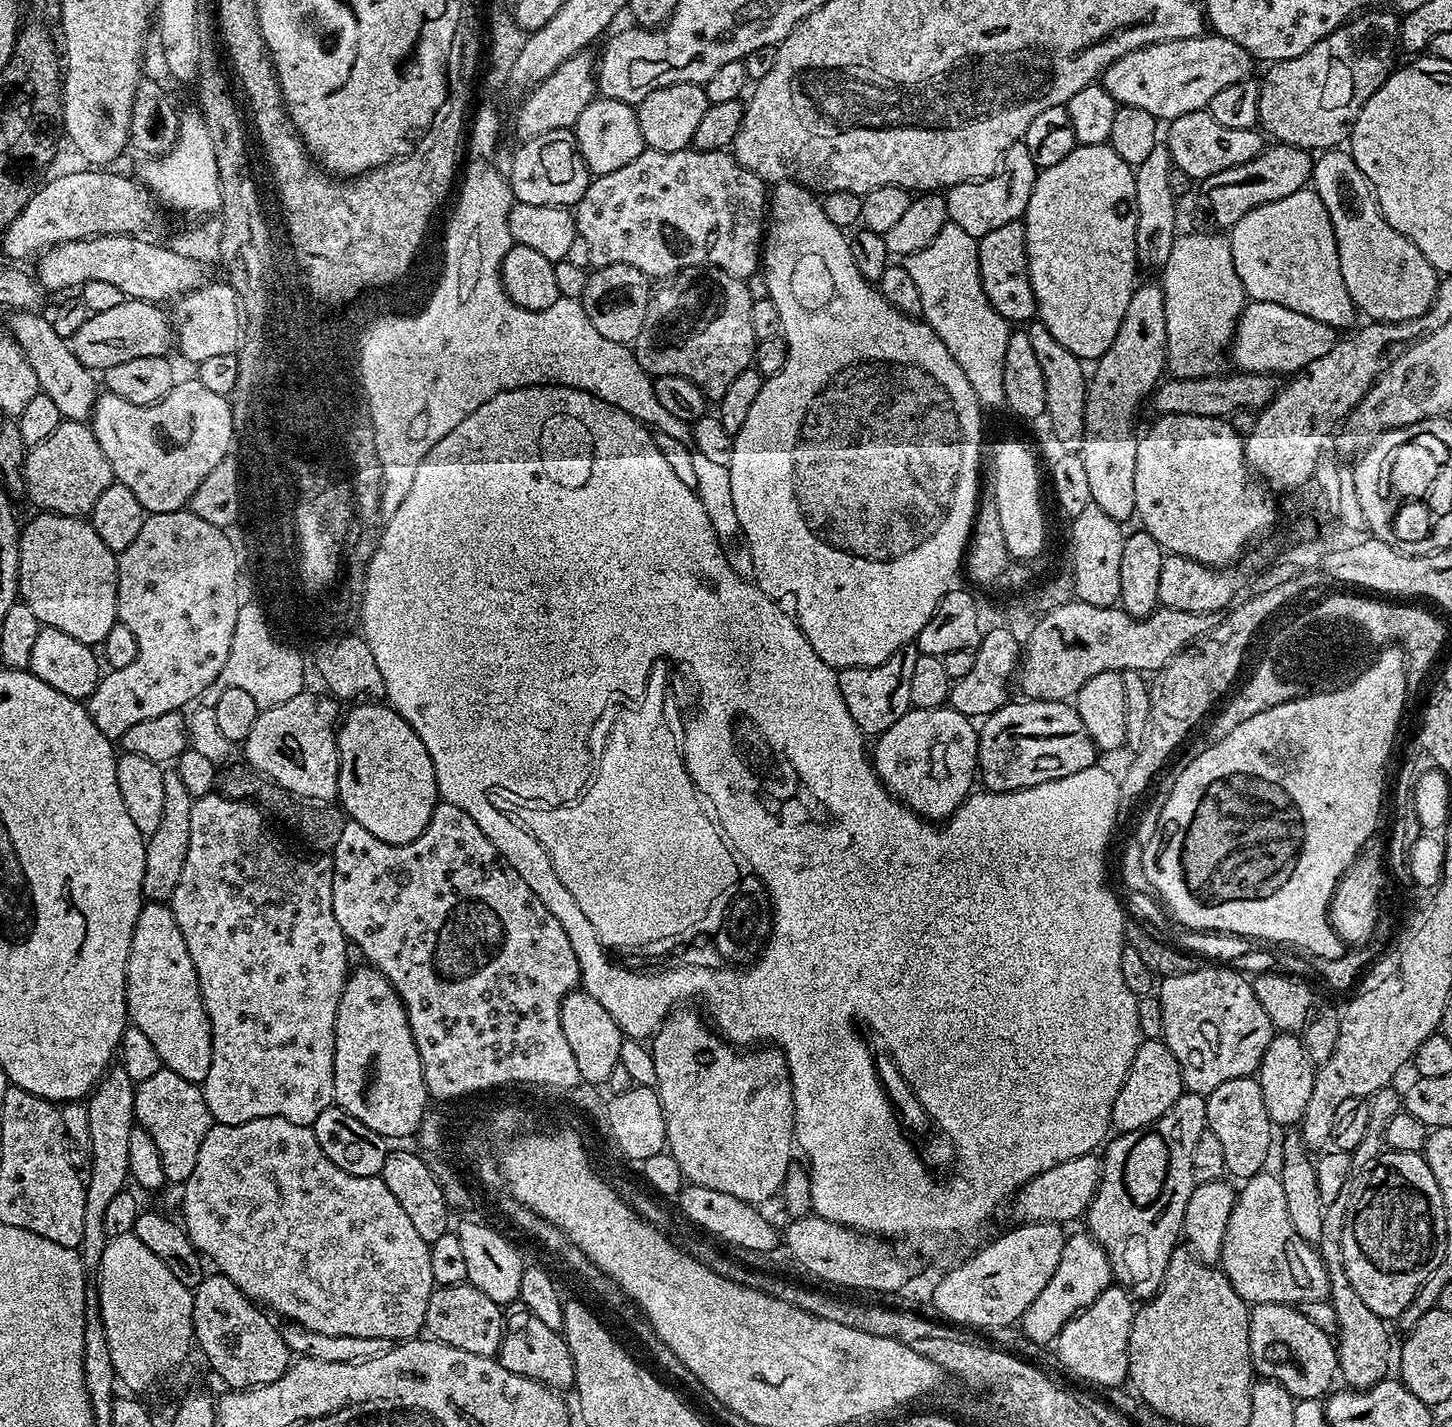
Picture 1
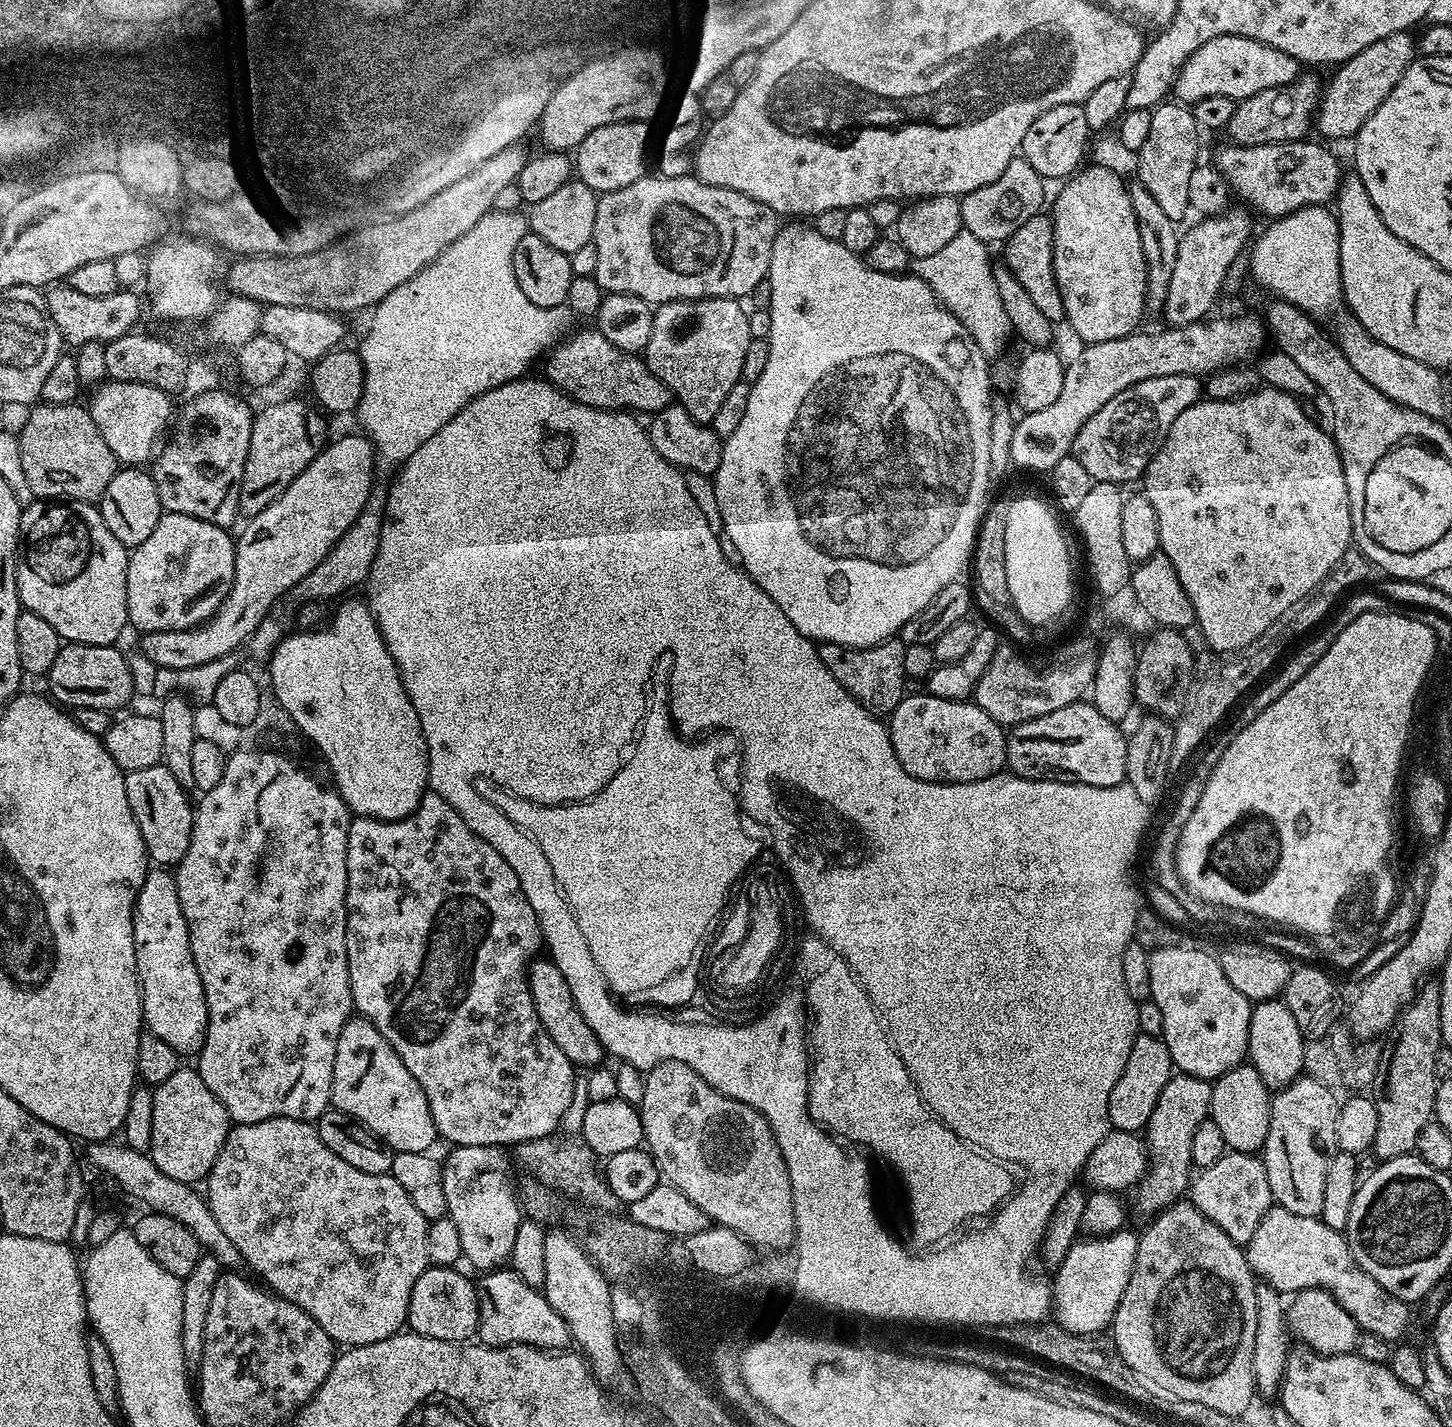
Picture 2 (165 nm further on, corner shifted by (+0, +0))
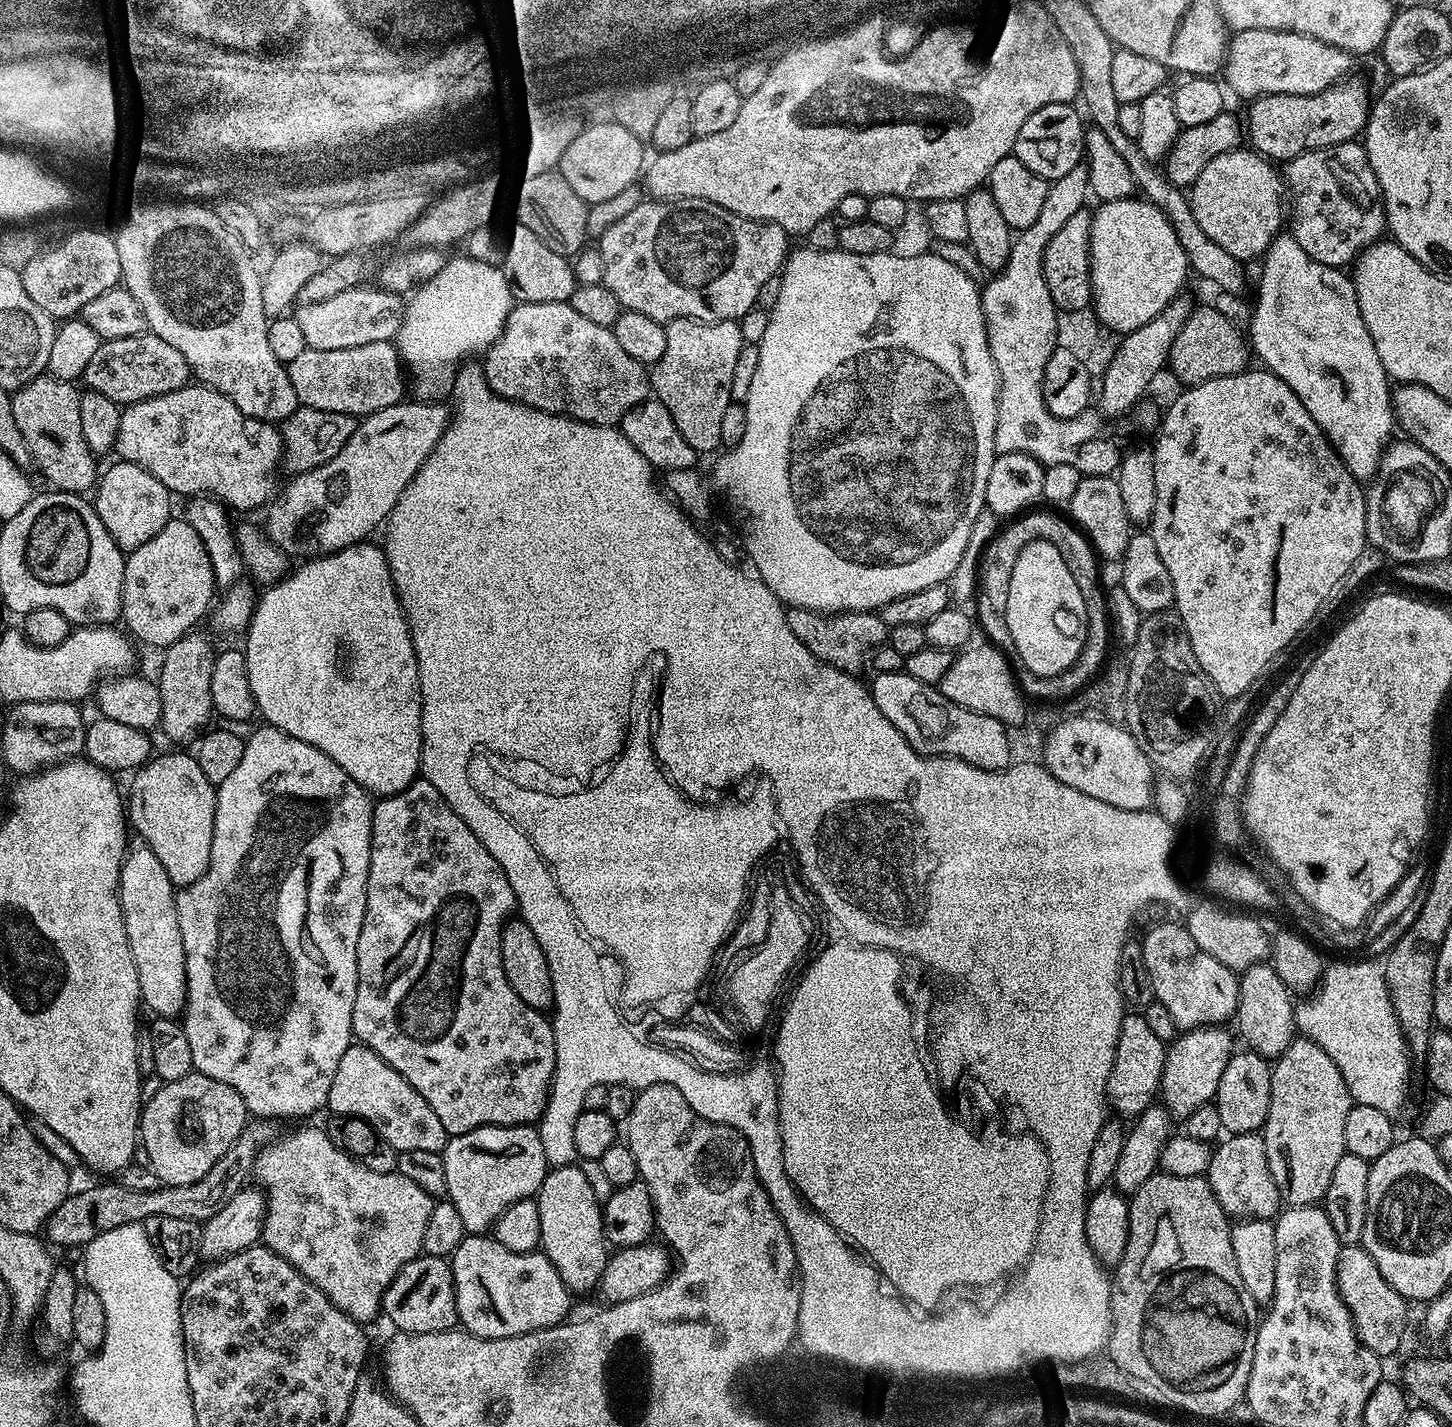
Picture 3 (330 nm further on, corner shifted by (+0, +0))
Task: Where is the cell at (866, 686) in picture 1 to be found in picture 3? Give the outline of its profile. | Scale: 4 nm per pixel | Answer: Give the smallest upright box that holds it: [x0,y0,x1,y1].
[787,608,890,674]

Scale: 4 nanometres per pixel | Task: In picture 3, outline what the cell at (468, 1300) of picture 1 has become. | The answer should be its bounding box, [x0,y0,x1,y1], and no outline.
[383,1256,457,1334]

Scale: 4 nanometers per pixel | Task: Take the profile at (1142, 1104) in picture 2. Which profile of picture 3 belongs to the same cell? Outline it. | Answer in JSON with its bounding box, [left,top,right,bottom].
[1106,1014,1166,1118]

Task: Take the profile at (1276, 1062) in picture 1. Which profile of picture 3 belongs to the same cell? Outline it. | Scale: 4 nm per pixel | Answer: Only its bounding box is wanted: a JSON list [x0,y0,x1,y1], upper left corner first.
[1234,963,1297,1058]

